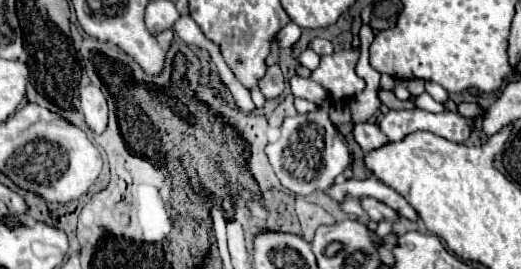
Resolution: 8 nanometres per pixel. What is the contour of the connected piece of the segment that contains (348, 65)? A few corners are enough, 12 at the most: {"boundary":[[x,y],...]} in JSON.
{"boundary":[[360,48],[322,56],[310,80],[348,102],[366,82],[356,74]]}

